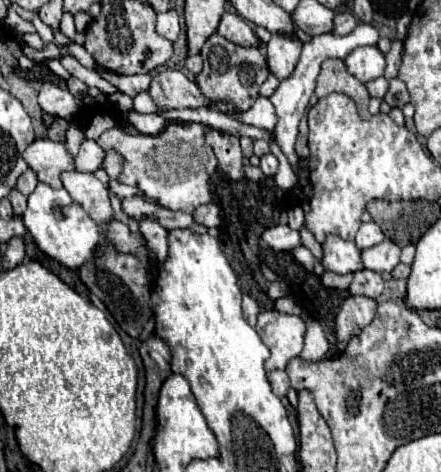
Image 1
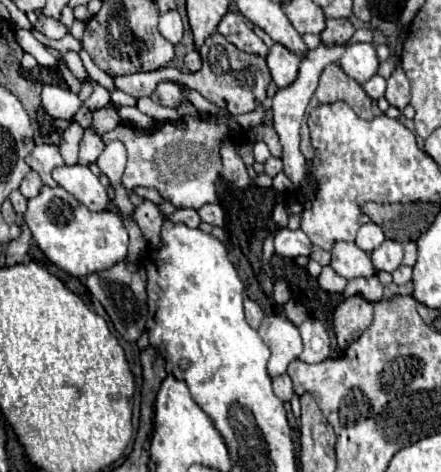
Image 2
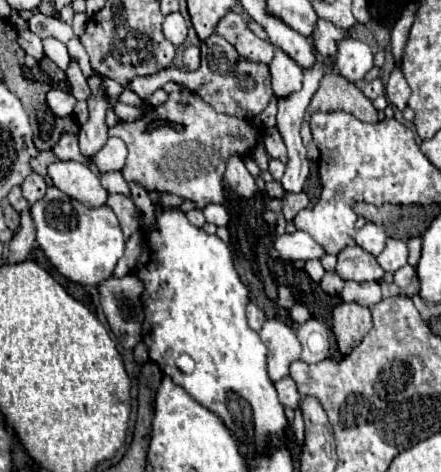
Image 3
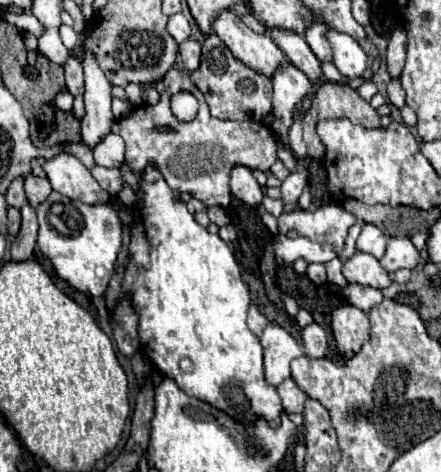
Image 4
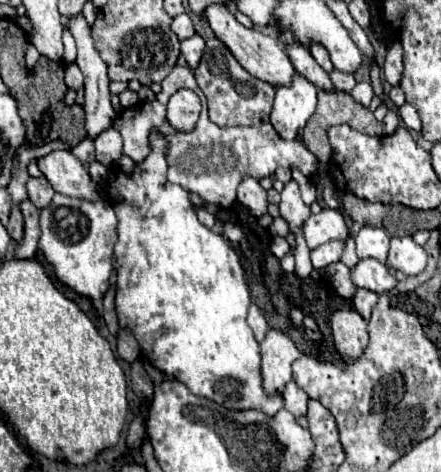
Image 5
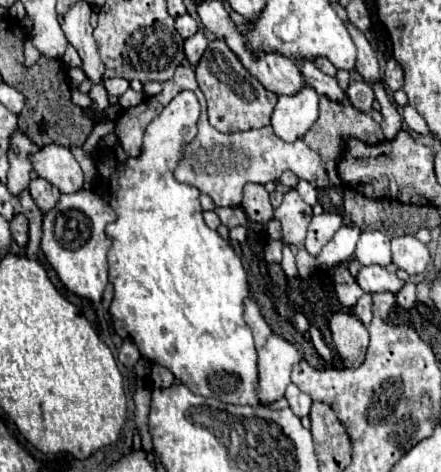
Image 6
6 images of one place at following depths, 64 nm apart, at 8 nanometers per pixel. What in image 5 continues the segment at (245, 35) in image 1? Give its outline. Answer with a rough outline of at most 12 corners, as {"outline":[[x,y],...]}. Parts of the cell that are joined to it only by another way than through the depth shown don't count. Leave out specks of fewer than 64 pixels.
{"outline":[[224,4],[208,26],[252,76],[278,88],[294,66],[280,42],[244,28]]}

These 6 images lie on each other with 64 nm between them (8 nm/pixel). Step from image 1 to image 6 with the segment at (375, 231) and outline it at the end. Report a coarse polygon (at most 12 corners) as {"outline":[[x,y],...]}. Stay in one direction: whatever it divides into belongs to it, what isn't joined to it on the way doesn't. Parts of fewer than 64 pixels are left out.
{"outline":[[362,232],[356,258],[362,266],[392,264],[390,238]]}

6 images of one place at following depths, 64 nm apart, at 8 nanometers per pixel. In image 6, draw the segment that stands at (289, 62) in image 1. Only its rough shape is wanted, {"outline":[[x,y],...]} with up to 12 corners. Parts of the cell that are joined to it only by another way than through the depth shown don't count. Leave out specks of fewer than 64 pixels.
{"outline":[[306,86],[280,96],[272,128],[284,142],[302,138],[318,116]]}

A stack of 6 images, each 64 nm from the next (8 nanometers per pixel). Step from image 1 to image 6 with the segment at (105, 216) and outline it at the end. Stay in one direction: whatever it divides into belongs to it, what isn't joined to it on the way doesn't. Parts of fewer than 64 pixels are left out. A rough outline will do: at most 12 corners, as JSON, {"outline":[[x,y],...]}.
{"outline":[[46,144],[32,154],[34,172],[72,194],[84,176],[72,152]]}

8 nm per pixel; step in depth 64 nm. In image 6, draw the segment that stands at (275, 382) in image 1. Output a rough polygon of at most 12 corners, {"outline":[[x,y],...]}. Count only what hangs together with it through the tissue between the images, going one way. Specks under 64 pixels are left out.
{"outline":[[294,384],[286,388],[286,400],[296,416],[308,416],[312,398]]}

